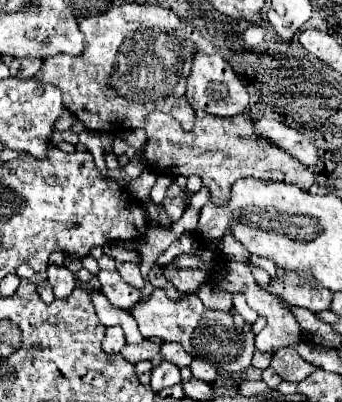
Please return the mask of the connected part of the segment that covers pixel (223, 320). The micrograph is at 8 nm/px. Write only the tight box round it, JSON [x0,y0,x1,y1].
[131,290,255,372]

